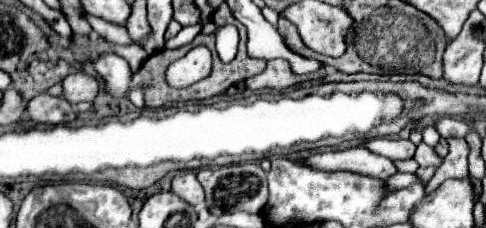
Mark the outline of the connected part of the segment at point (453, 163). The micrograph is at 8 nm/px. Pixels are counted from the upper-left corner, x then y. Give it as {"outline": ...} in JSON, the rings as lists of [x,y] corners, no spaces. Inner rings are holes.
{"outline":[[[448,138],[448,144],[450,144],[448,156],[444,158],[442,166],[434,172],[434,176],[430,178],[426,192],[436,190],[448,178],[468,178],[468,162],[466,162],[468,144],[466,144],[466,140],[464,138]]]}

